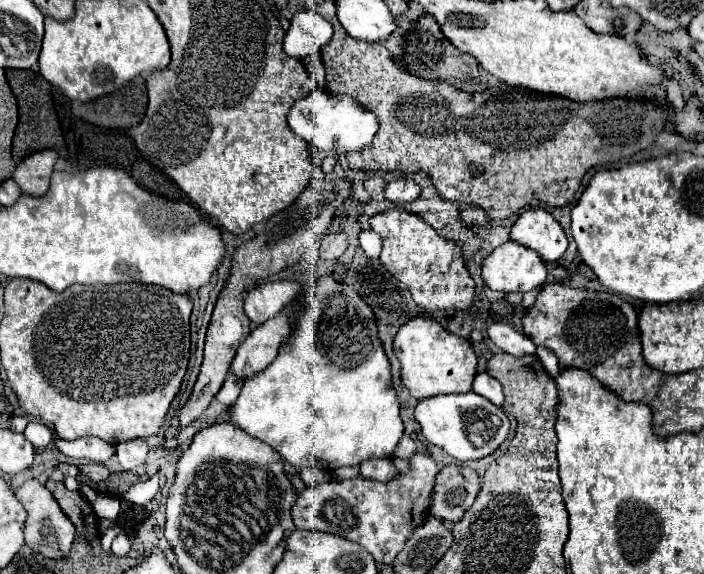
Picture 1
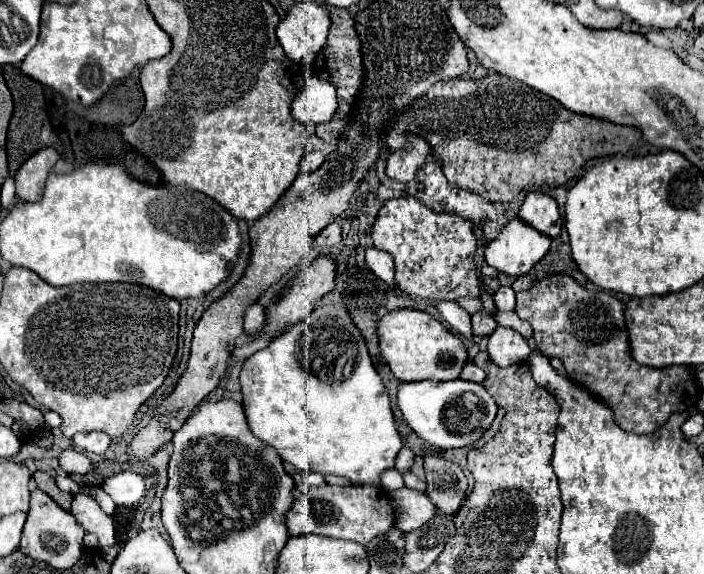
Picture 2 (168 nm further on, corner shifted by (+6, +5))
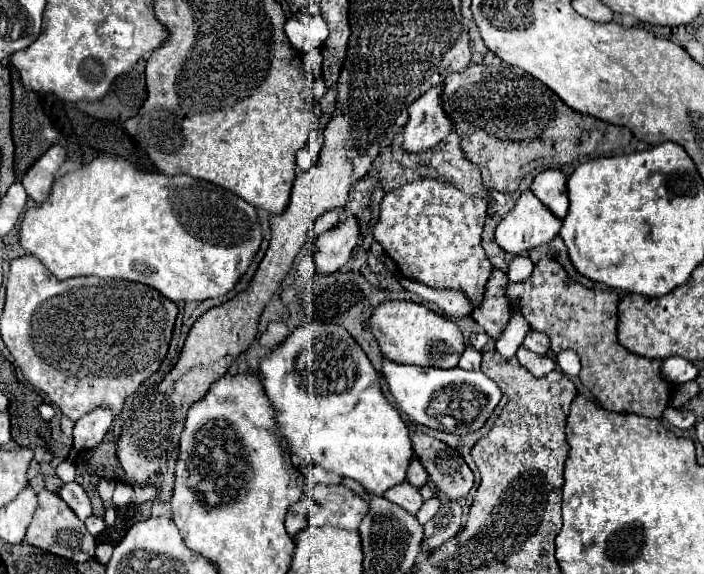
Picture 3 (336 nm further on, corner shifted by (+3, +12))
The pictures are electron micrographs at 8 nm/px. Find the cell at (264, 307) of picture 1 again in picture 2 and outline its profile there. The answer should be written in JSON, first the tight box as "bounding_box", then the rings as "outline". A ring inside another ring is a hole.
{"bounding_box":[244,303,264,335],"outline":[[[252,303],[244,315],[244,329],[248,335],[256,333],[264,325],[264,307],[260,303]]]}

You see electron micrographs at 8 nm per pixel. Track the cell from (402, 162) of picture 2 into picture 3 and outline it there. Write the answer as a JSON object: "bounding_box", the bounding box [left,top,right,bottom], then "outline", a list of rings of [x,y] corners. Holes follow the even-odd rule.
{"bounding_box":[403,84,453,152],"outline":[[[443,84],[433,86],[411,104],[403,136],[403,148],[407,152],[421,152],[435,146],[451,132],[453,122],[441,108],[441,90]]]}

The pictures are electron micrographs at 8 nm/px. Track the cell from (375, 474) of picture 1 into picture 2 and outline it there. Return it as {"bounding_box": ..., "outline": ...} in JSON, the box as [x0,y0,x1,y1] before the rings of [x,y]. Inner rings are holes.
{"bounding_box":[380,467,404,491],"outline":[[[392,467],[392,469],[386,469],[380,477],[380,485],[386,489],[386,491],[396,491],[400,487],[404,487],[404,481],[402,481],[402,475]]]}

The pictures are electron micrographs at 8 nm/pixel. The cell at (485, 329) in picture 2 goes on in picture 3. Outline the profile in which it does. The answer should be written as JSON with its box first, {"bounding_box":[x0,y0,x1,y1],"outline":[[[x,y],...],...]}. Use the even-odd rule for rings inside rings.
{"bounding_box":[473,268,509,340],"outline":[[[493,268],[485,300],[481,302],[481,308],[473,310],[473,320],[493,338],[497,340],[507,322],[509,322],[509,304],[505,300],[505,286],[507,286],[507,274],[499,268]]]}

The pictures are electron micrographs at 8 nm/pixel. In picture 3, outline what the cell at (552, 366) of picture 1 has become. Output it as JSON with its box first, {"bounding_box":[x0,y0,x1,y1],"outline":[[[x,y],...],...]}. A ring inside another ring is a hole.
{"bounding_box":[557,350,581,378],"outline":[[[573,350],[561,352],[561,354],[557,356],[557,364],[559,364],[559,368],[561,368],[567,376],[571,376],[571,378],[575,378],[575,376],[579,374],[579,368],[581,368],[579,356],[577,356]]]}

